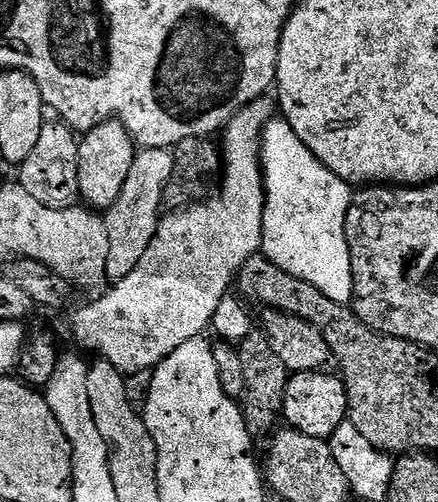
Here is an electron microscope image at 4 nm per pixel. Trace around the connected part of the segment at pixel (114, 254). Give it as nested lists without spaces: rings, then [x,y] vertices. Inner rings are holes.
[[[145,147],[137,150],[134,165],[130,165],[130,177],[126,177],[126,185],[122,185],[122,193],[112,207],[107,208],[103,216],[106,233],[110,237],[110,257],[106,259],[108,279],[119,281],[124,279],[138,261],[150,249],[150,241],[154,241],[156,230],[162,218],[160,206],[166,200],[169,183],[174,173],[174,157],[172,151],[163,147]]]

